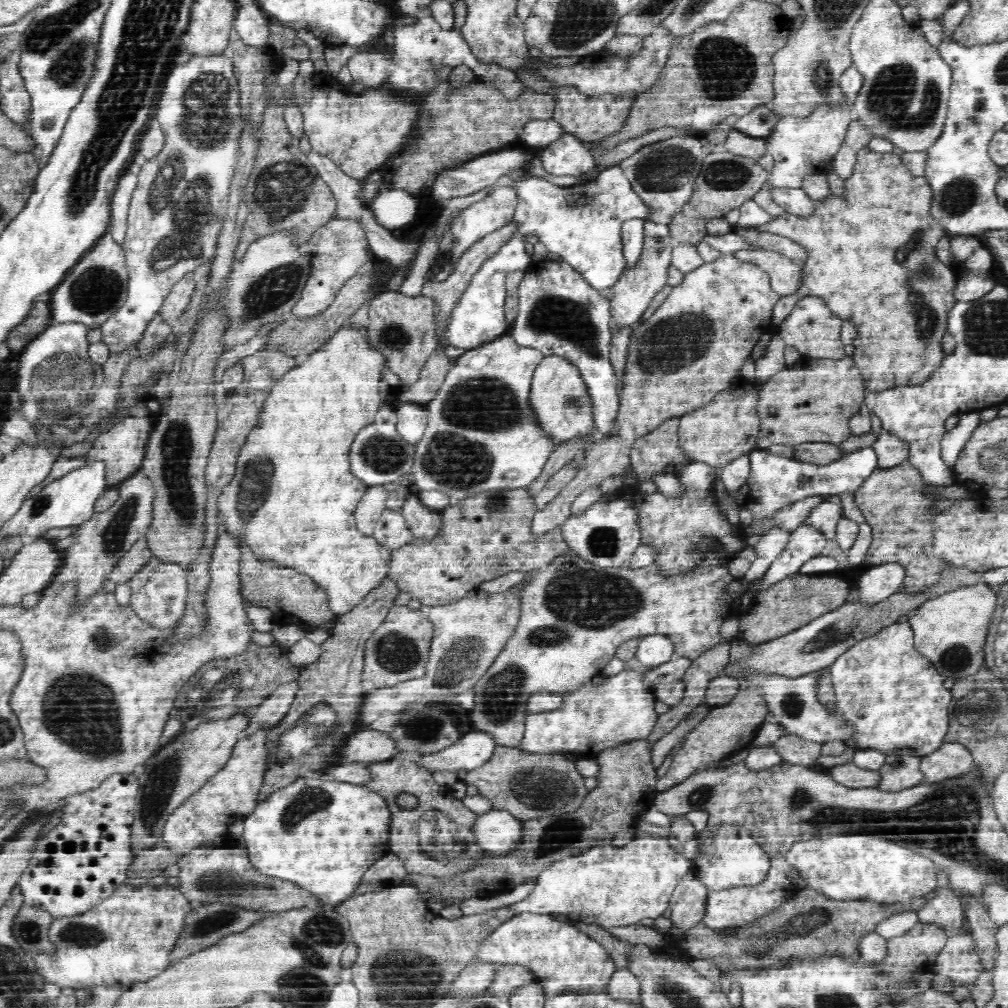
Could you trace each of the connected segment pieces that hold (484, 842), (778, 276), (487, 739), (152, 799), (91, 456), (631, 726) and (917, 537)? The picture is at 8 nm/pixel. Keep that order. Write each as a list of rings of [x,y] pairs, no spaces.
[[[492,808],[481,813],[471,825],[482,850],[506,854],[515,849],[521,840],[522,821],[508,811]]]
[[[748,248],[738,250],[733,255],[758,264],[760,268],[766,270],[771,277],[772,290],[781,297],[798,291],[806,276],[803,259],[792,259],[784,253],[774,252],[771,249]]]
[[[466,731],[460,740],[450,746],[415,759],[426,772],[457,772],[461,769],[480,768],[493,755],[497,742],[488,732]]]
[[[244,711],[238,713],[238,716],[230,717],[230,720],[208,721],[208,724],[200,724],[192,732],[180,732],[173,741],[159,746],[159,750],[148,758],[144,772],[137,779],[138,804],[131,826],[131,851],[135,855],[163,841],[162,834],[168,816],[178,806],[182,806],[188,796],[198,792],[202,784],[206,784],[208,778],[212,778],[226,764],[248,723],[250,714]]]
[[[126,416],[118,422],[114,422],[114,426],[108,432],[100,434],[92,442],[92,447],[85,456],[87,464],[94,461],[105,462],[107,464],[108,487],[118,486],[120,482],[130,479],[141,471],[145,446],[148,445],[153,427],[154,423],[150,422],[148,418],[134,418],[134,416]]]
[[[624,669],[616,673],[616,676],[604,680],[600,688],[594,688],[592,684],[582,684],[574,689],[569,689],[566,694],[566,702],[561,700],[561,705],[550,712],[530,713],[525,717],[525,733],[522,743],[517,748],[524,752],[552,754],[557,752],[570,752],[579,754],[582,759],[592,759],[599,752],[613,745],[624,744],[626,741],[644,740],[653,731],[659,714],[654,711],[656,697],[654,690],[645,682],[644,674],[637,671]]]
[[[909,462],[890,469],[876,469],[868,479],[852,492],[852,504],[856,504],[871,526],[872,543],[865,553],[866,567],[882,563],[900,563],[905,578],[901,590],[905,594],[919,594],[930,589],[942,578],[942,572],[950,567],[944,559],[936,558],[932,552],[933,518],[939,512],[932,510],[936,498],[926,493],[926,484],[920,472]]]

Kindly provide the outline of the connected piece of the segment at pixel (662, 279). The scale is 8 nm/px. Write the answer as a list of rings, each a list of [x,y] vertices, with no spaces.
[[[645,221],[643,226],[643,249],[638,262],[627,267],[618,282],[612,286],[613,297],[607,298],[611,303],[612,329],[627,326],[634,328],[641,323],[642,314],[650,306],[654,296],[666,286],[668,268],[675,241],[671,238],[669,226],[658,221]]]

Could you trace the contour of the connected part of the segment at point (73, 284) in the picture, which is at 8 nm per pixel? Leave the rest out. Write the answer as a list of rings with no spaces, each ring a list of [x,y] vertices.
[[[106,233],[73,265],[51,292],[48,301],[52,316],[50,322],[81,322],[87,327],[100,327],[100,324],[104,324],[124,304],[128,294],[128,282],[123,247],[113,236]]]

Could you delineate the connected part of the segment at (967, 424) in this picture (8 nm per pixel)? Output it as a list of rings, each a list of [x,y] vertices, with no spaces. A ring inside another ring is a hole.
[[[978,413],[959,414],[958,424],[943,437],[941,441],[941,457],[943,462],[953,468],[958,461],[960,451],[969,442],[969,438],[983,421]]]

